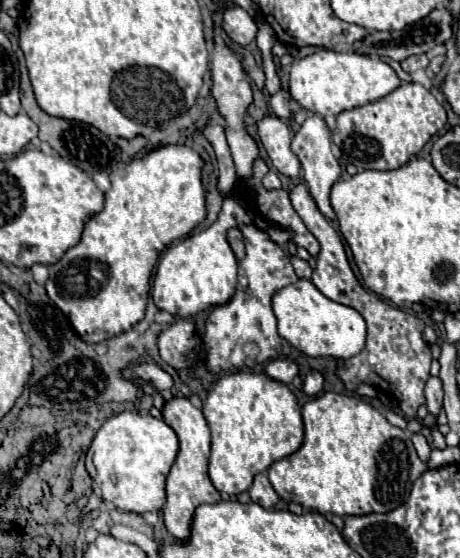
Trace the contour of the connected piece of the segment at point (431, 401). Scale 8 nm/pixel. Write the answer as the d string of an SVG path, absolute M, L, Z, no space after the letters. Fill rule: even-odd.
M430 376L428 382L426 382L426 388L424 388L424 396L426 396L426 406L430 410L430 414L436 414L440 412L442 408L442 398L444 398L444 390L442 390L442 382L438 376Z

